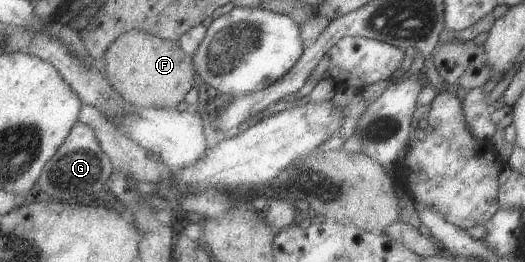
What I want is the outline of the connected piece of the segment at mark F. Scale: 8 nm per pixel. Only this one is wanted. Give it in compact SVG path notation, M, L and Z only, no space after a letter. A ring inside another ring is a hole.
M145 30L121 35L105 52L105 73L123 98L135 106L175 108L195 86L195 61L179 41L165 40Z

